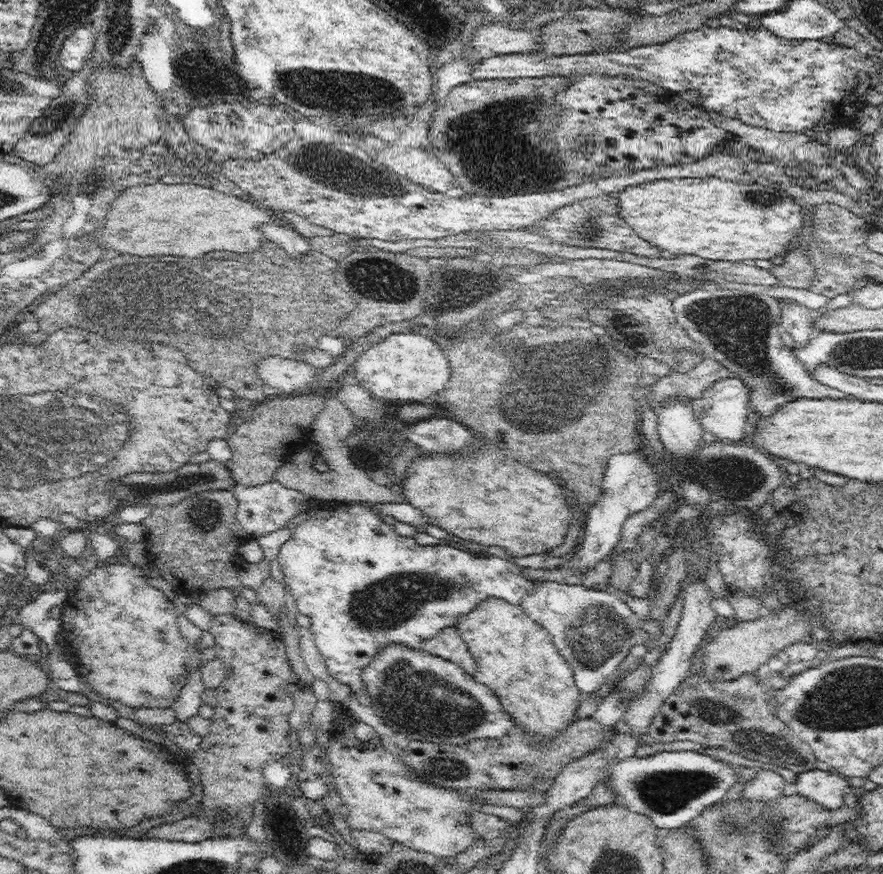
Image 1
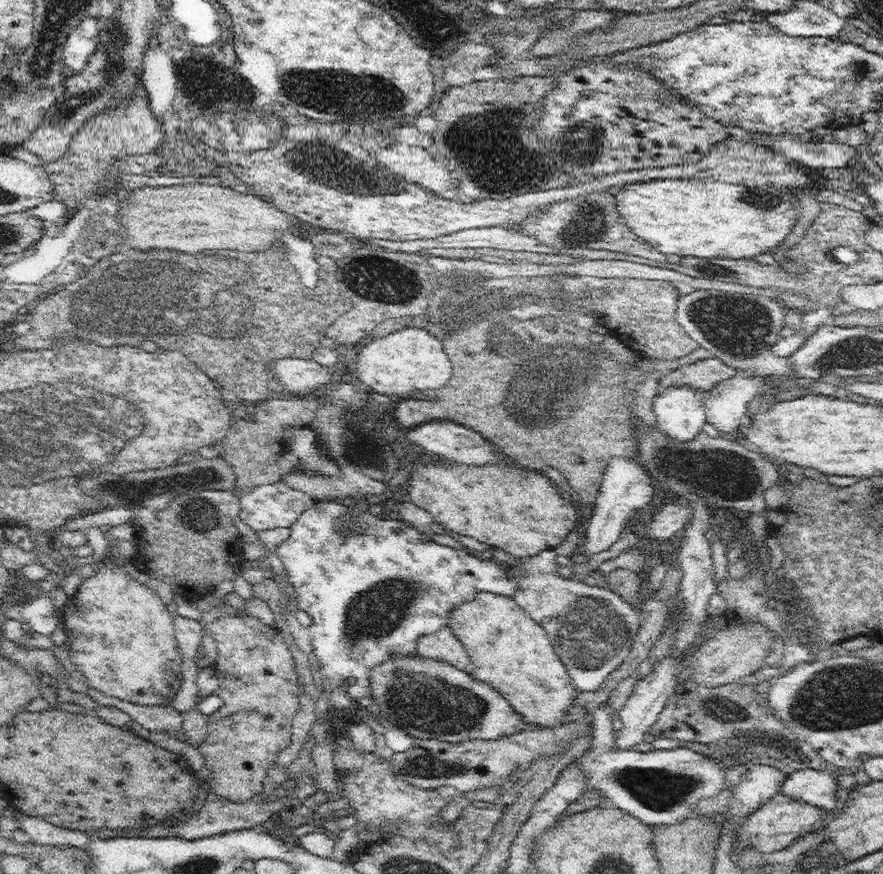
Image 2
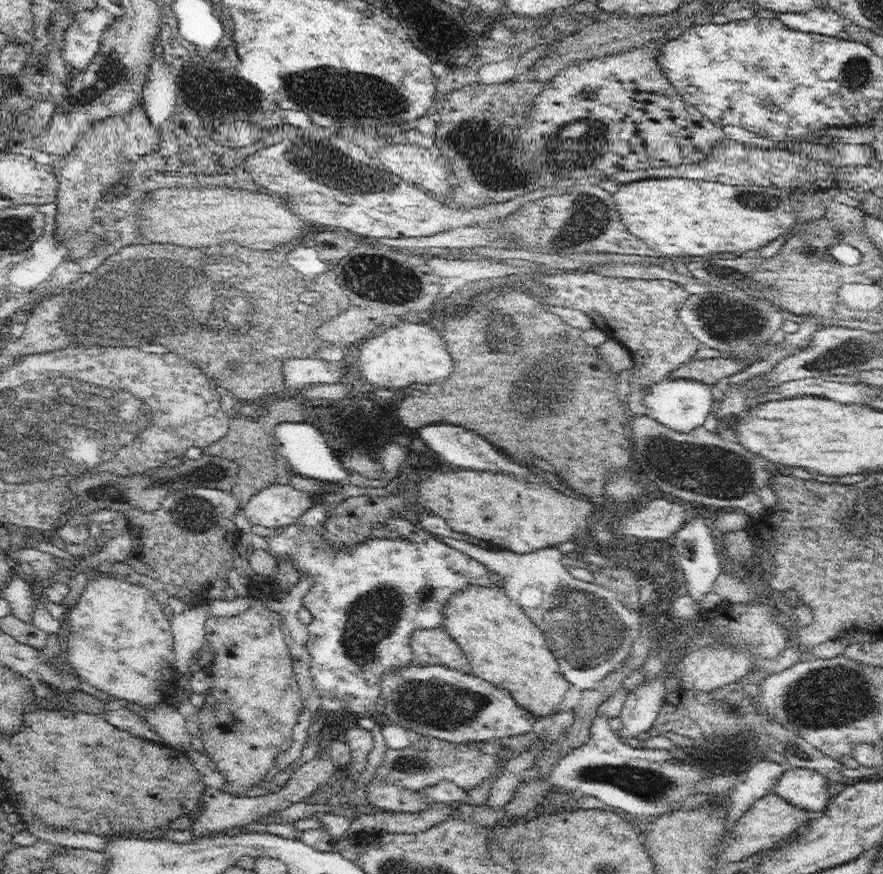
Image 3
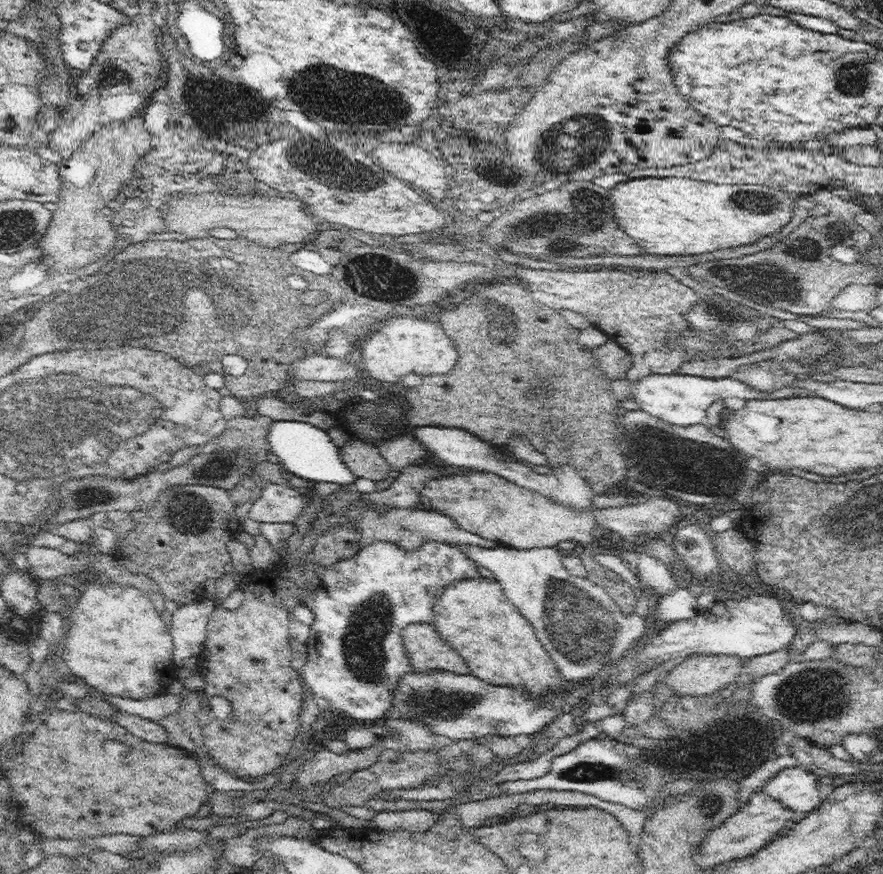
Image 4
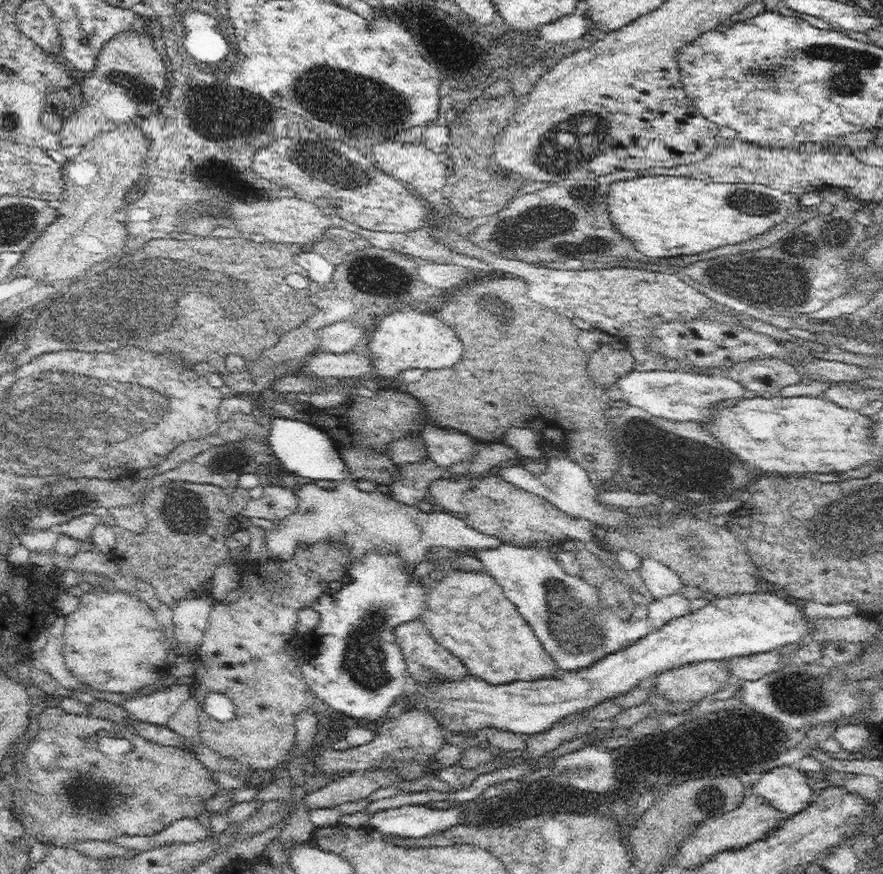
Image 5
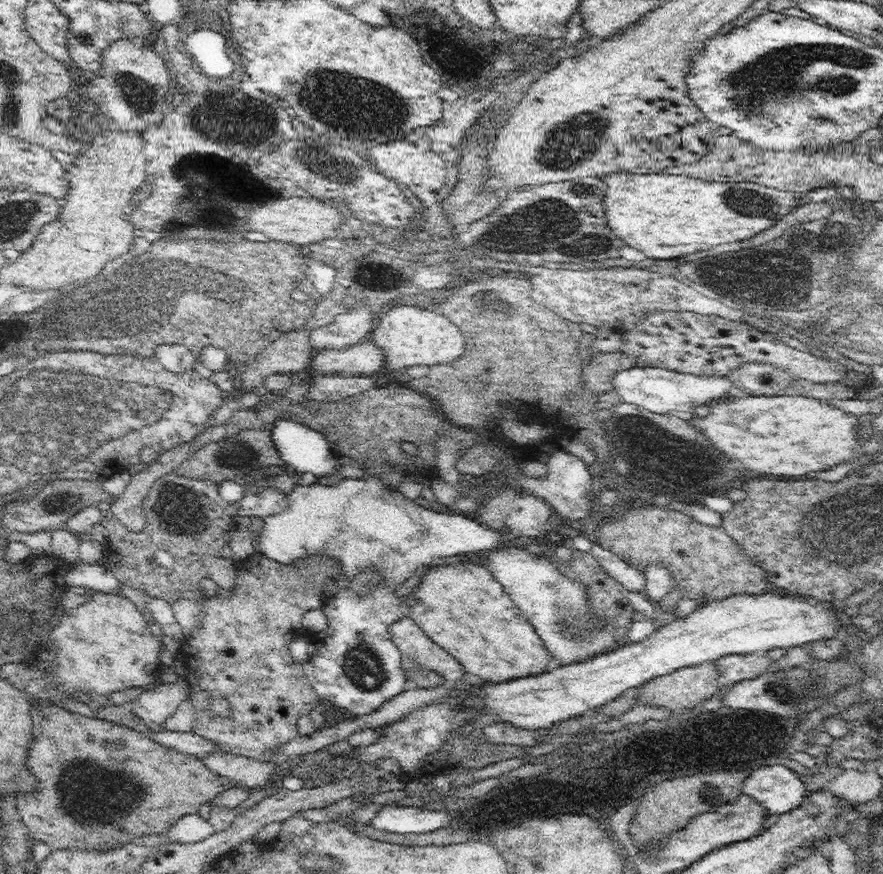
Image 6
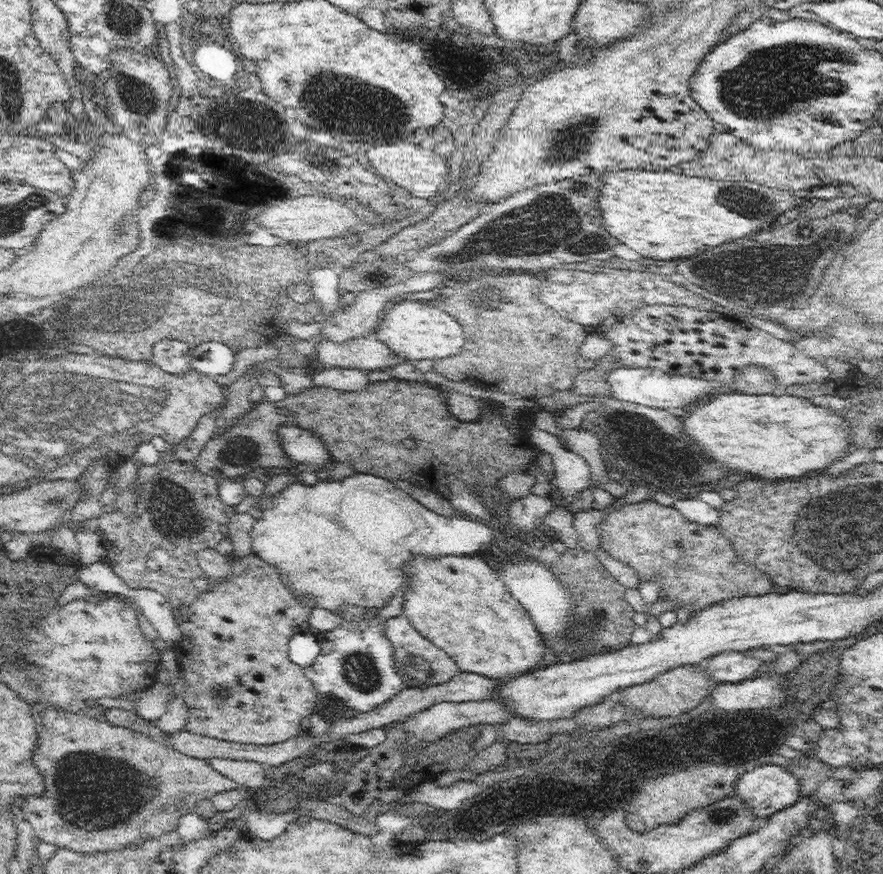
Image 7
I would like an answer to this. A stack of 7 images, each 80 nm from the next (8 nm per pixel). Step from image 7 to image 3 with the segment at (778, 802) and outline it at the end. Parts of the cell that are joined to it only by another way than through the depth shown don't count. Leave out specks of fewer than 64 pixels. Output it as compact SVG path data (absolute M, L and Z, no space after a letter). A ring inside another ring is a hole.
M796 768L782 775L776 794L796 805L806 807L813 812L814 819L819 819L834 800L830 790L831 780L824 771Z

